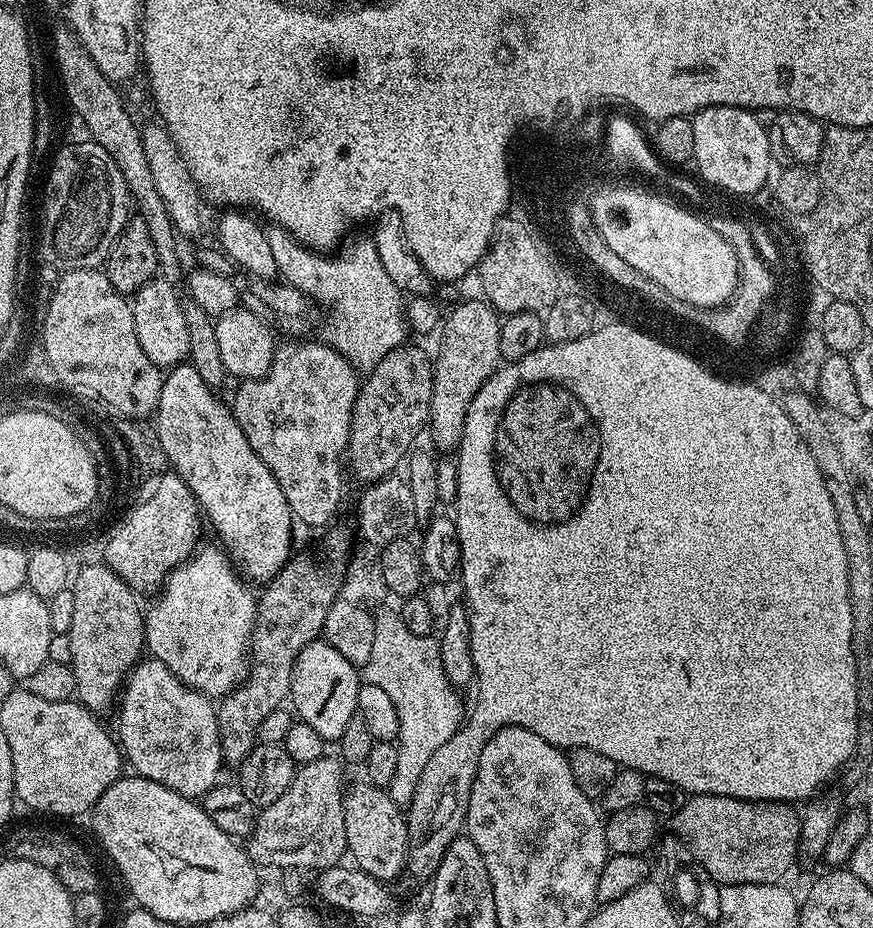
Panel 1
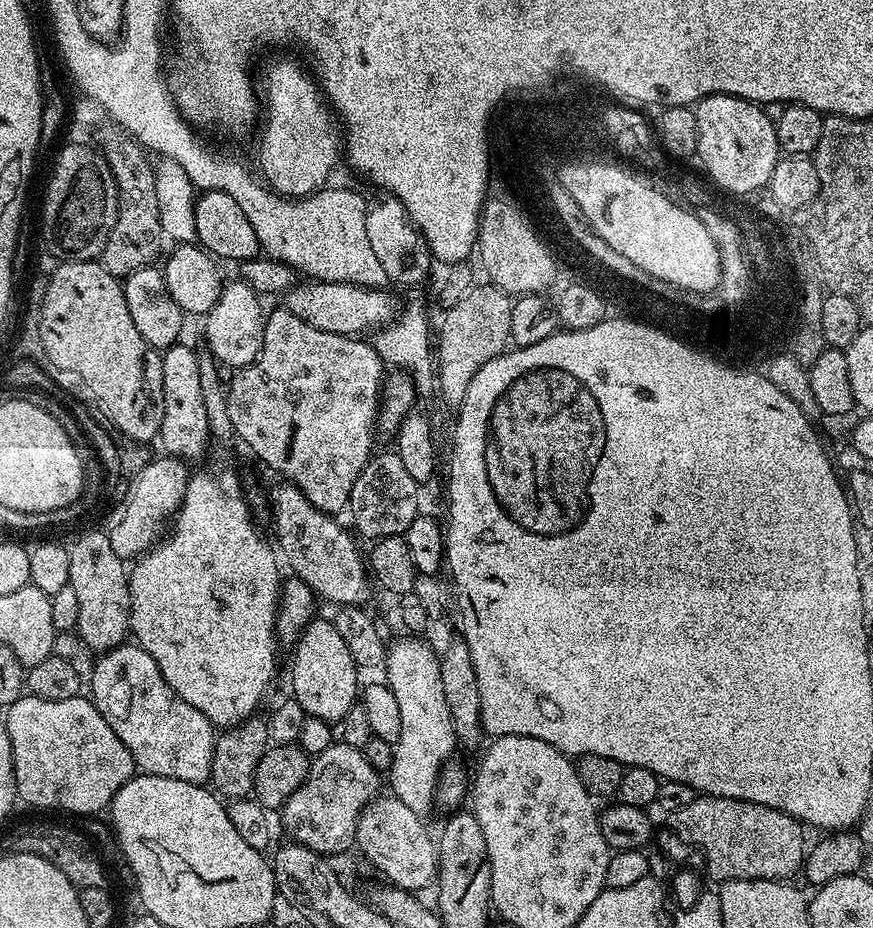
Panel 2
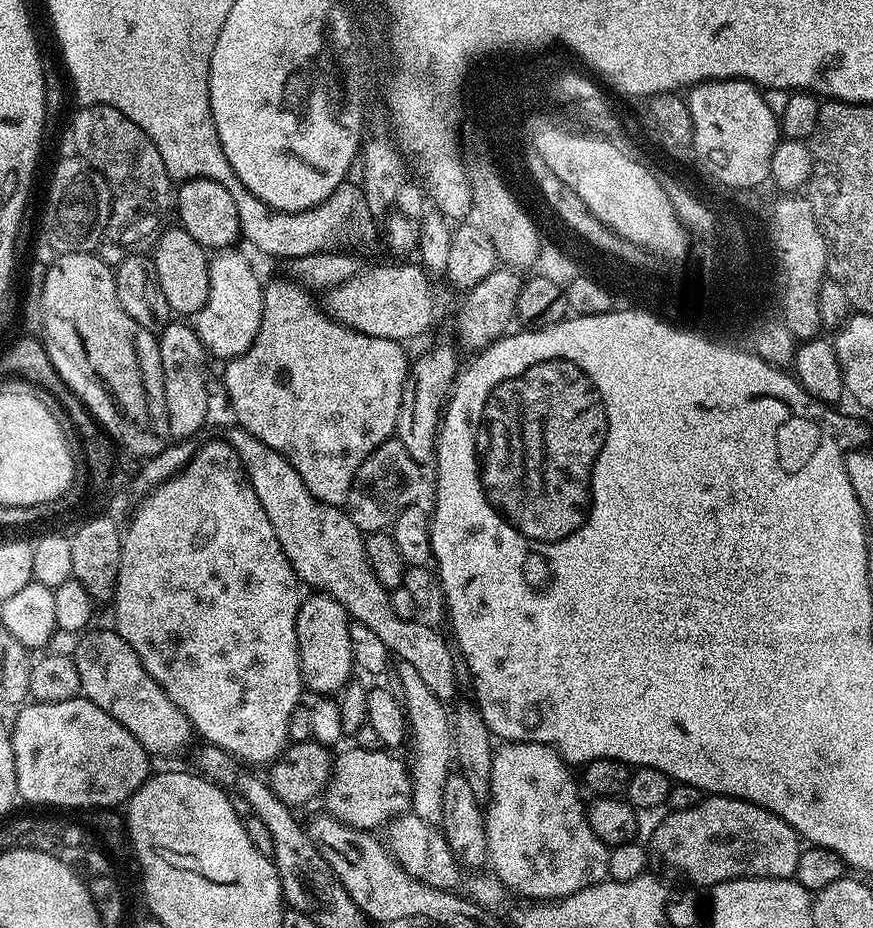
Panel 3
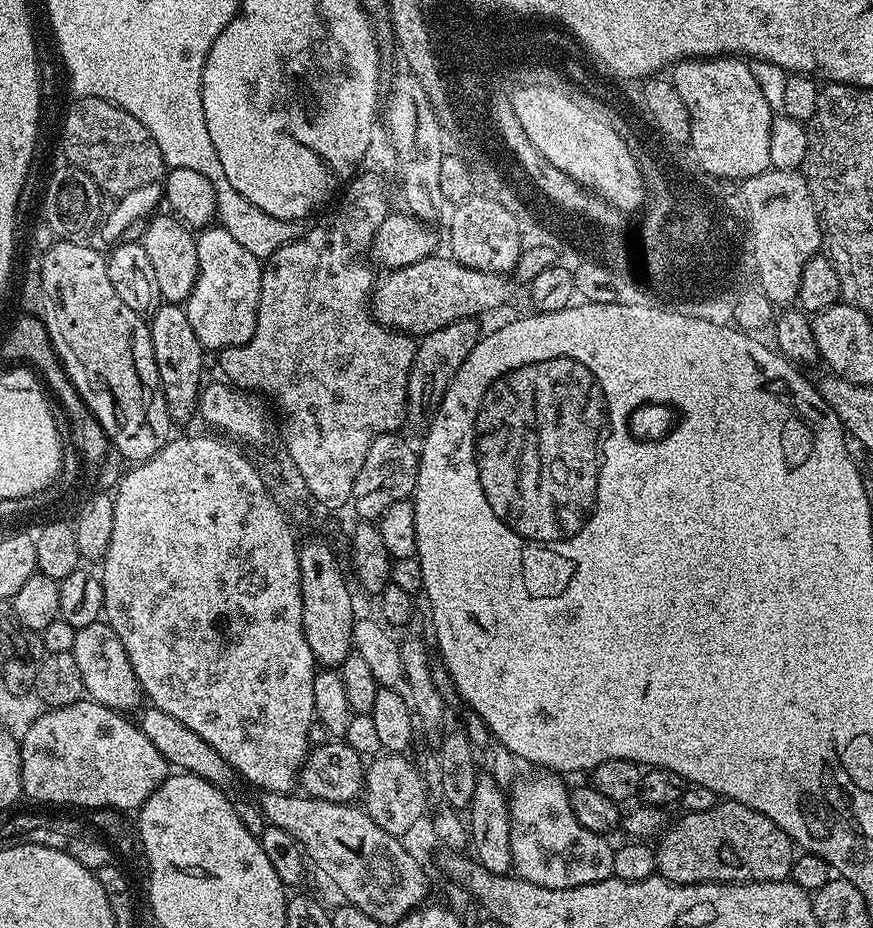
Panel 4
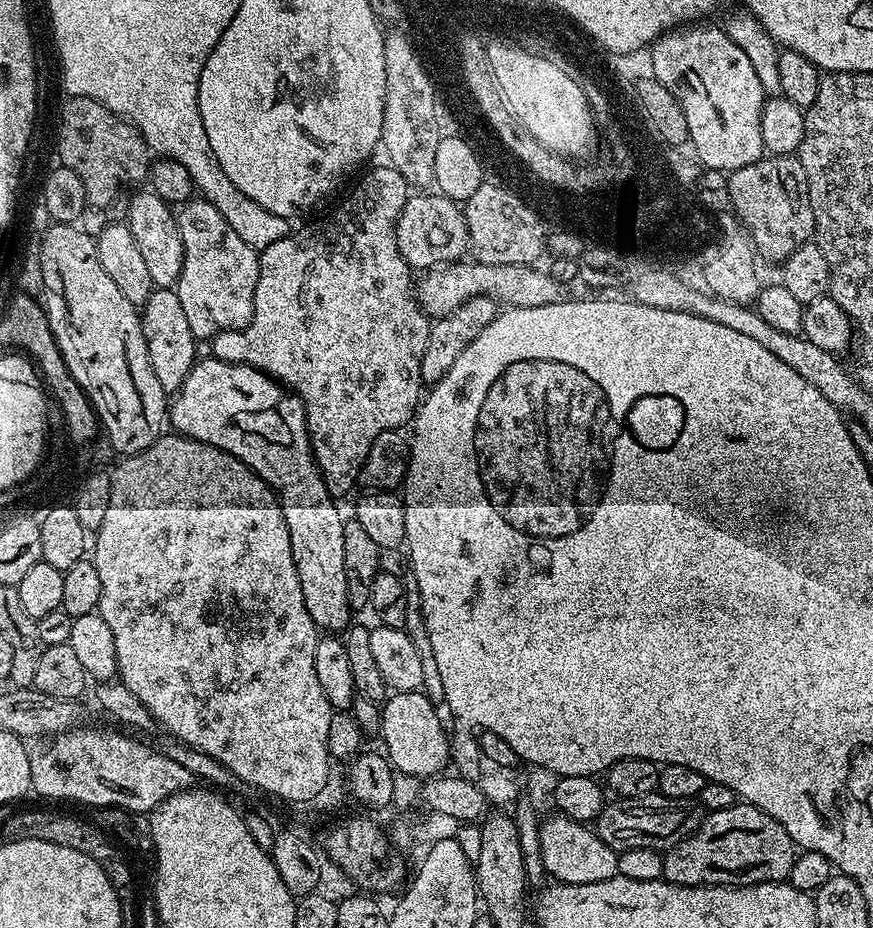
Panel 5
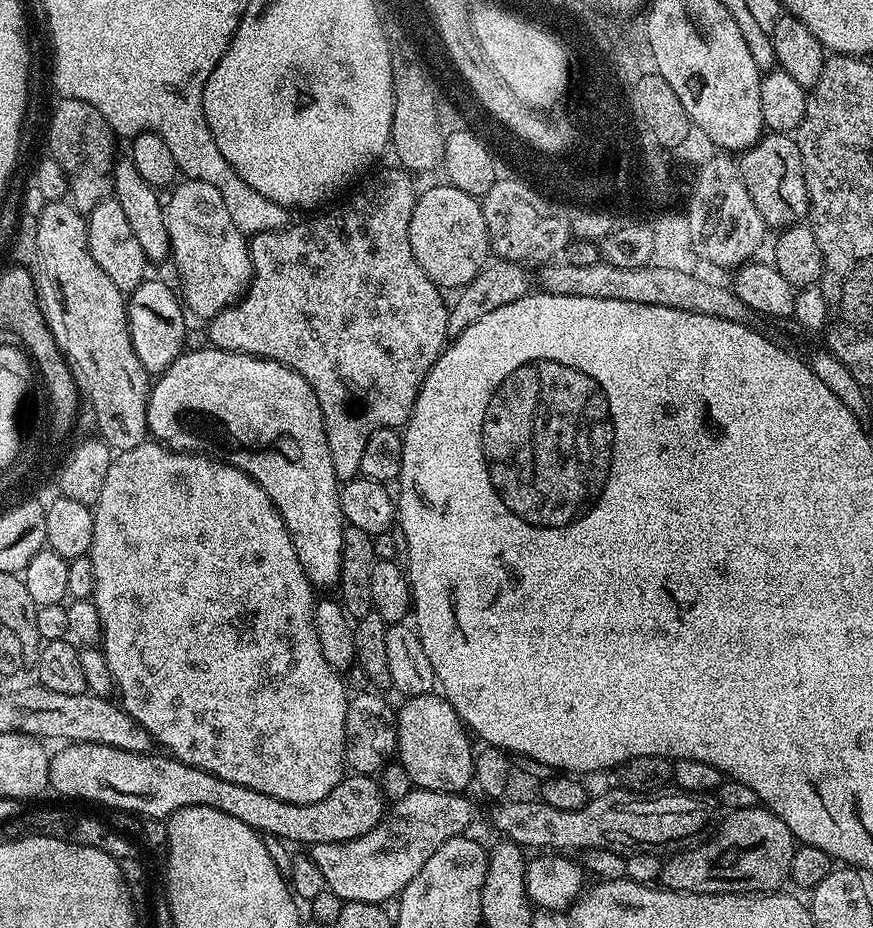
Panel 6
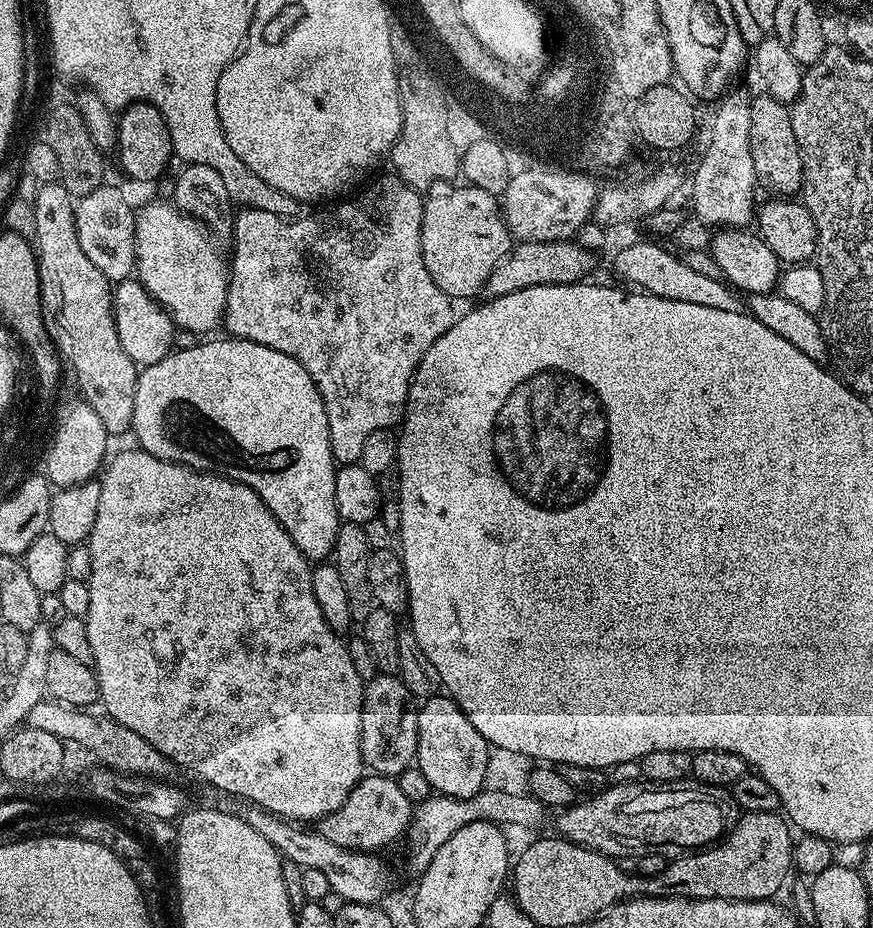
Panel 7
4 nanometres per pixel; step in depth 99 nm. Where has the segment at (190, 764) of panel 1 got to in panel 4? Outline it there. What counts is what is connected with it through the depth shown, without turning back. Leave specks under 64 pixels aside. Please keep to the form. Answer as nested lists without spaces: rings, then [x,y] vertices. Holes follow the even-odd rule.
[[[97,622],[76,629],[71,653],[74,662],[78,662],[79,672],[82,673],[82,686],[87,699],[121,714],[131,713],[131,708],[136,710],[141,707],[140,683],[130,666],[126,646],[122,646],[122,638],[118,638],[118,634],[114,634],[114,630],[106,622]]]

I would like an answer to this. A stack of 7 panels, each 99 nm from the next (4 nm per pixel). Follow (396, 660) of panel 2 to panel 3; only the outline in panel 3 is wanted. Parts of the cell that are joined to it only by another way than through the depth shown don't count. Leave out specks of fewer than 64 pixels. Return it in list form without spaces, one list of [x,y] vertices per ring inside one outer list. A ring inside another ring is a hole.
[[[407,666],[401,667],[400,688],[402,703],[408,717],[410,744],[416,753],[410,759],[412,778],[411,815],[422,818],[431,828],[440,828],[442,822],[442,790],[446,778],[454,768],[454,745],[450,712],[446,704],[430,692],[418,674]],[[404,691],[404,692],[403,692]],[[447,709],[447,710],[446,710]]]

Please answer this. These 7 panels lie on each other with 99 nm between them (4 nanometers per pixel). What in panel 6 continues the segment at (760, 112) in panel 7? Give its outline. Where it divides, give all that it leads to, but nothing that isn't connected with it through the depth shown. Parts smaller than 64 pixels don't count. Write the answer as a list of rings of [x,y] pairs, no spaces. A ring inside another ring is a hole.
[[[769,131],[739,157],[738,163],[750,198],[769,229],[790,228],[799,225],[803,221],[800,219],[808,216],[808,191],[802,154],[791,135]]]

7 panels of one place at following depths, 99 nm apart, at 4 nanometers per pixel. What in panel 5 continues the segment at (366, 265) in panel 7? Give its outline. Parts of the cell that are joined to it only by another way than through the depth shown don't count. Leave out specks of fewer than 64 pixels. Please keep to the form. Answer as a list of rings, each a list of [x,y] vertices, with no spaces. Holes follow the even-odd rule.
[[[391,166],[383,167],[366,173],[361,178],[360,185],[325,220],[320,220],[317,224],[308,224],[305,228],[298,229],[297,232],[296,229],[289,231],[286,238],[278,238],[278,242],[263,248],[259,253],[258,286],[254,290],[254,314],[250,318],[250,322],[239,330],[219,332],[210,341],[211,355],[215,359],[257,368],[281,385],[287,386],[300,397],[308,419],[308,437],[312,443],[312,453],[316,459],[316,465],[320,467],[322,478],[334,498],[341,498],[340,496],[346,495],[352,487],[357,487],[363,463],[366,462],[367,455],[375,439],[378,438],[378,434],[392,429],[403,429],[415,417],[422,399],[422,381],[420,379],[422,354],[426,354],[426,338],[430,338],[432,324],[420,303],[416,301],[414,269],[406,262],[406,258],[402,258],[396,238],[396,223],[402,214],[402,206],[406,206],[408,201],[410,185],[398,170]]]

